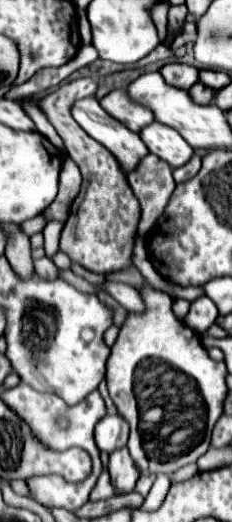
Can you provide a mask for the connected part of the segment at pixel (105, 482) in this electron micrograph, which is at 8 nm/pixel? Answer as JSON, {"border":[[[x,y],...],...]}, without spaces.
{"border":[[[103,469],[101,471],[101,475],[99,475],[99,479],[97,479],[97,485],[95,485],[95,489],[91,491],[91,501],[99,501],[99,499],[109,499],[109,497],[113,497],[117,491],[113,489],[113,485],[111,485],[111,481],[109,481],[109,473]]]}

